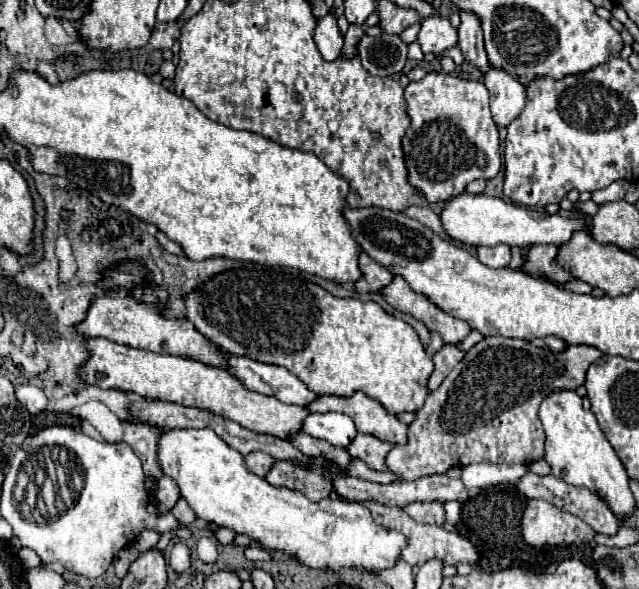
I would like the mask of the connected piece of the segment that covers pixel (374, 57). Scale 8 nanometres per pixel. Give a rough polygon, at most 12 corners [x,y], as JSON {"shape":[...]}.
{"shape":[[363,35],[357,55],[371,75],[401,73],[399,35]]}

